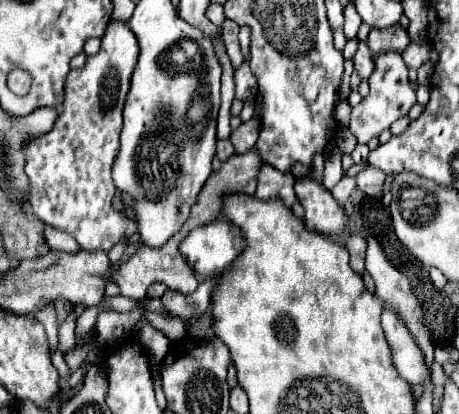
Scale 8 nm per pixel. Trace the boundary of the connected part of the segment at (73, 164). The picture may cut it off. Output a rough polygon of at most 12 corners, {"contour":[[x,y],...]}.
{"contour":[[109,21],[25,149],[29,203],[87,251],[135,233],[111,169],[137,63]]}

